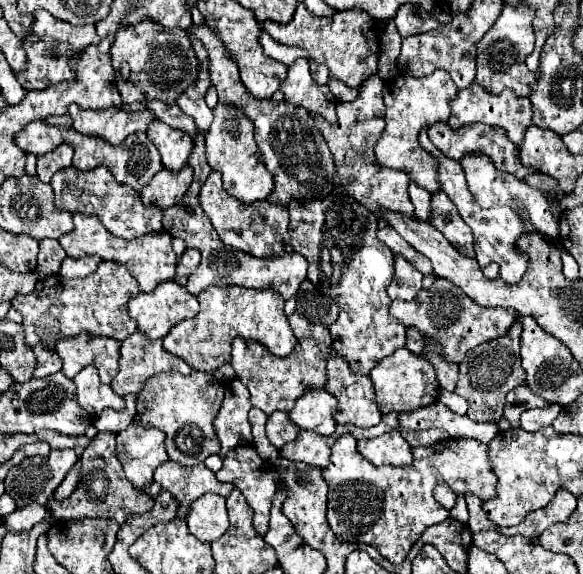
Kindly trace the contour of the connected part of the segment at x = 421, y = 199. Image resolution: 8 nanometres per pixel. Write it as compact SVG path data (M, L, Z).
M414 182L410 184L408 192L410 192L410 200L414 204L414 214L418 218L422 218L422 220L432 218L432 196L430 196L430 192L428 190L422 190Z

